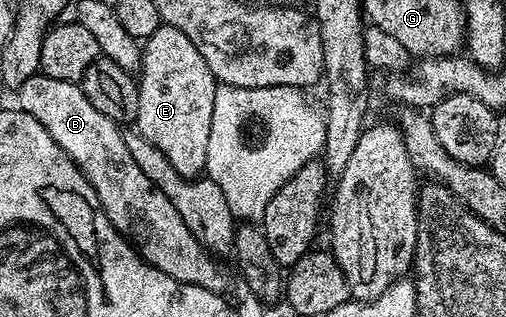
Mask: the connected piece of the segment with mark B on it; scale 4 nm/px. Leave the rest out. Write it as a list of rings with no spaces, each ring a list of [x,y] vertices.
[[[40,72],[21,84],[17,97],[18,109],[25,111],[36,126],[40,126],[44,134],[48,134],[51,141],[71,157],[85,180],[89,180],[93,192],[97,192],[99,206],[115,231],[123,235],[149,265],[165,272],[165,276],[173,276],[173,280],[182,286],[193,284],[197,288],[212,290],[214,294],[226,291],[227,278],[215,263],[218,261],[211,251],[202,246],[193,232],[189,232],[177,208],[169,204],[169,196],[165,196],[165,192],[161,192],[161,188],[137,168],[137,160],[133,160],[129,148],[125,148],[123,130],[109,120],[109,116],[97,112],[97,108],[89,104],[89,96],[85,96],[80,83],[53,80],[53,76]]]

